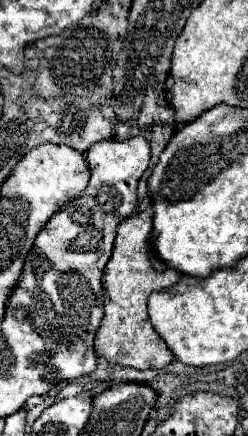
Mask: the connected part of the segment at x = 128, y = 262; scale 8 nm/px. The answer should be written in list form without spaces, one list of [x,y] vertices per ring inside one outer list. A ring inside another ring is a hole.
[[[152,206],[118,224],[112,258],[108,260],[102,276],[102,286],[108,294],[108,300],[104,302],[104,318],[98,328],[94,344],[98,358],[106,358],[110,364],[118,366],[132,366],[136,370],[166,368],[174,360],[164,340],[152,328],[146,308],[150,294],[172,288],[180,280],[180,272],[168,268],[156,256],[156,250],[152,248],[150,242],[150,232],[152,232]]]

